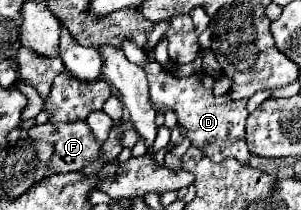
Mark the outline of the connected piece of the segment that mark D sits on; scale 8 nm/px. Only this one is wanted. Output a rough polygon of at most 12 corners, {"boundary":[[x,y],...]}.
{"boundary":[[135,44],[151,102],[173,110],[213,162],[249,162],[247,100],[213,94],[215,78],[165,72]]}

